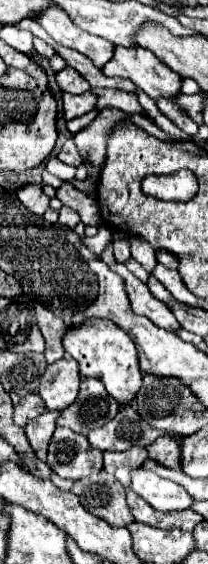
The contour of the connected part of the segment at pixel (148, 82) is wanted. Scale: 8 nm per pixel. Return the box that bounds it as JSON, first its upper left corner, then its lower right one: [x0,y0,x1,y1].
[102,46,182,100]

